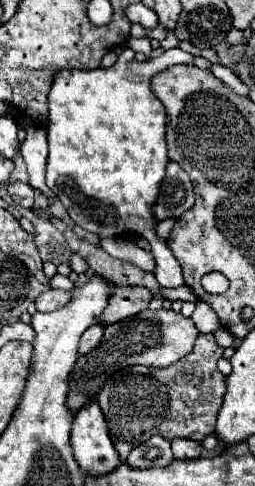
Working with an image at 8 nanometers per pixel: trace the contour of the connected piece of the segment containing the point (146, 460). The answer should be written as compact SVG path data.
M160 435L150 437L146 443L132 449L128 459L124 461L132 469L152 469L152 467L168 467L172 463L172 449L166 439Z

